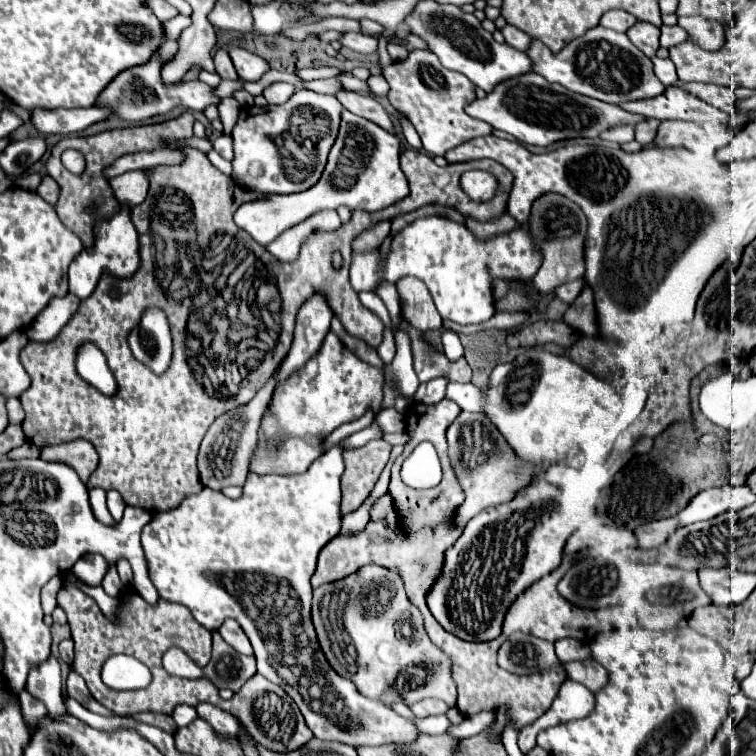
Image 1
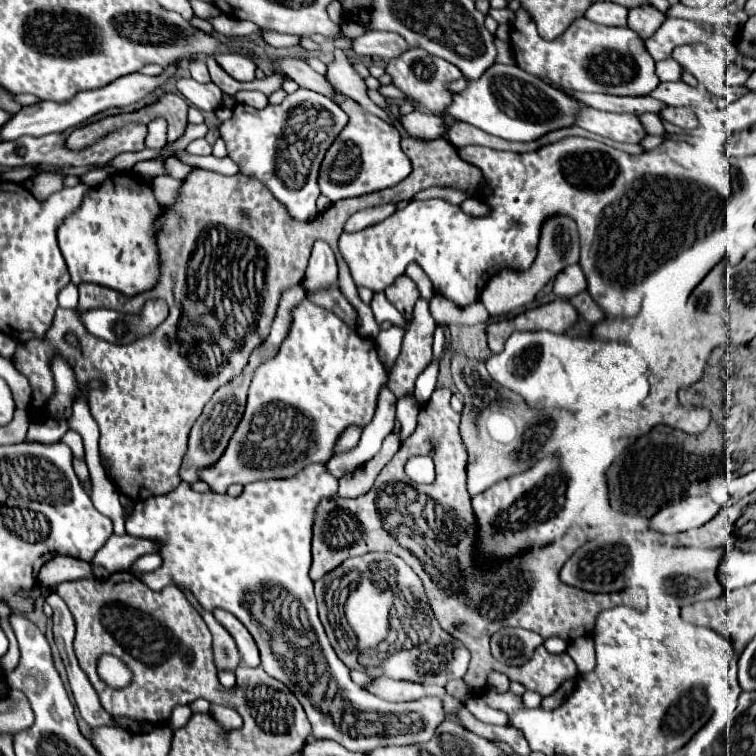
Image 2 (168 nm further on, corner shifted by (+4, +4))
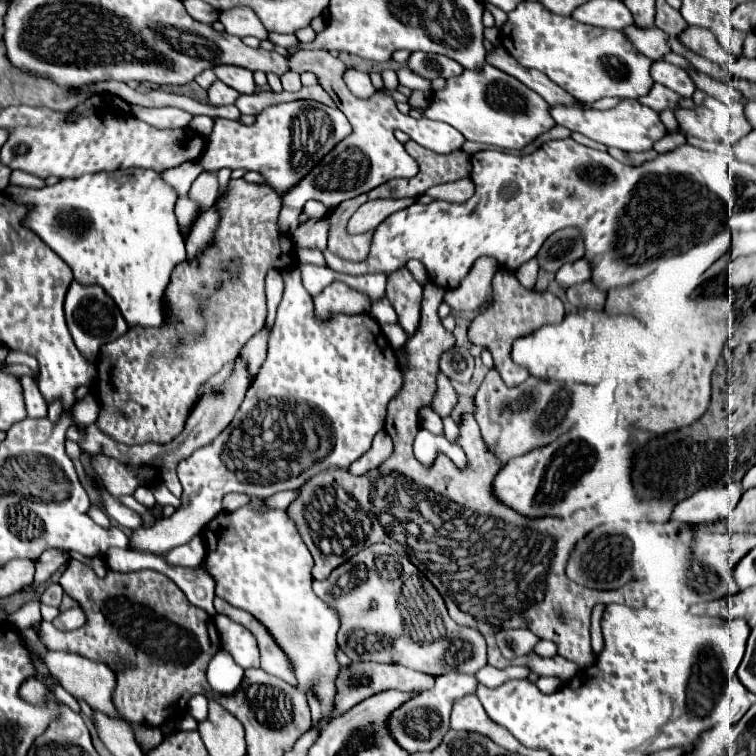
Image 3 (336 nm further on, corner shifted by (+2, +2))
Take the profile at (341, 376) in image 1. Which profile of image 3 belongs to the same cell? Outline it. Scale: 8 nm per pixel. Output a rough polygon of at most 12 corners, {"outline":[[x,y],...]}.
{"outline":[[299,269],[229,427],[179,463],[165,555],[227,493],[347,469],[401,389],[369,313],[321,323]]}

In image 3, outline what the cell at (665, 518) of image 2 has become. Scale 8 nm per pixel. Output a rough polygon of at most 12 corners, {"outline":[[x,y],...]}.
{"outline":[[739,485],[701,489],[673,509],[691,525],[731,517]]}

